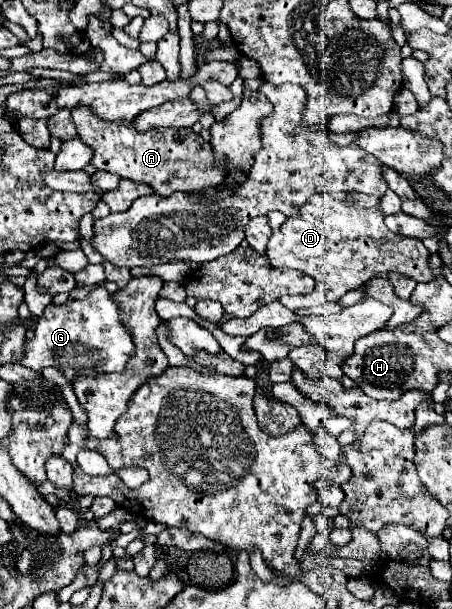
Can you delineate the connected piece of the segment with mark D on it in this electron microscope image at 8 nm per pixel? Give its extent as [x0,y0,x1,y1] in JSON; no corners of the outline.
[267,194,431,310]

